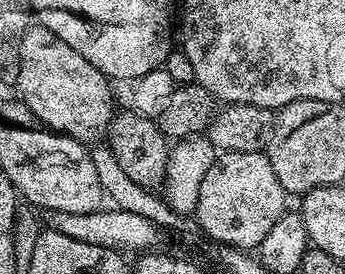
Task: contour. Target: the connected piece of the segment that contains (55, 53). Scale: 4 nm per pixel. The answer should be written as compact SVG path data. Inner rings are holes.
M40 23L30 24L23 35L17 89L38 122L53 132L66 134L84 145L95 145L106 138L115 114L110 80Z

